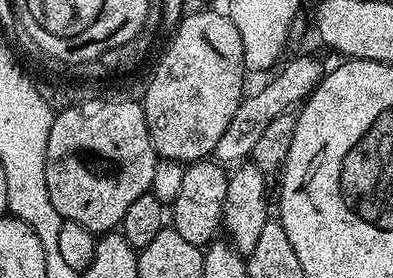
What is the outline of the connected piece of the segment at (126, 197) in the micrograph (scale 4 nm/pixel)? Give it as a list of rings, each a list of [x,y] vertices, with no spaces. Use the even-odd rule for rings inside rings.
[[[118,100],[85,101],[63,109],[55,116],[48,131],[46,186],[52,207],[56,207],[63,221],[80,223],[80,227],[95,235],[117,230],[121,226],[128,206],[135,199],[140,199],[140,195],[150,192],[152,175],[160,159],[148,135],[148,123],[141,104],[137,100]]]

